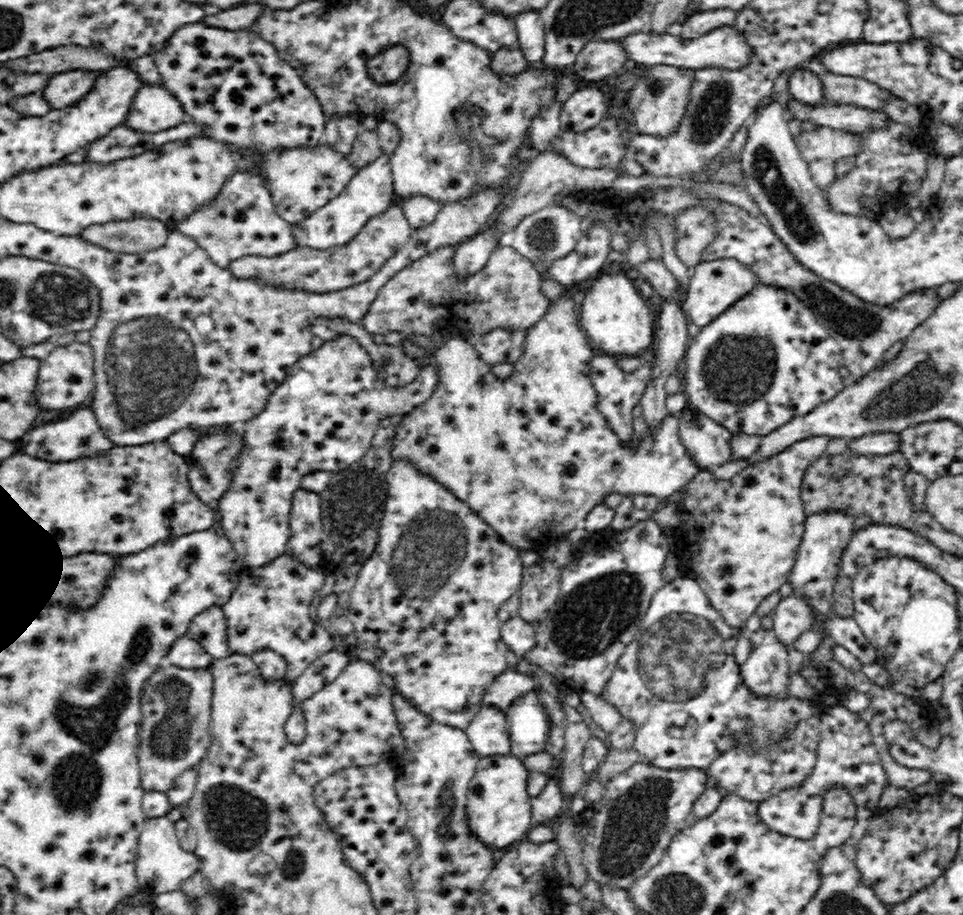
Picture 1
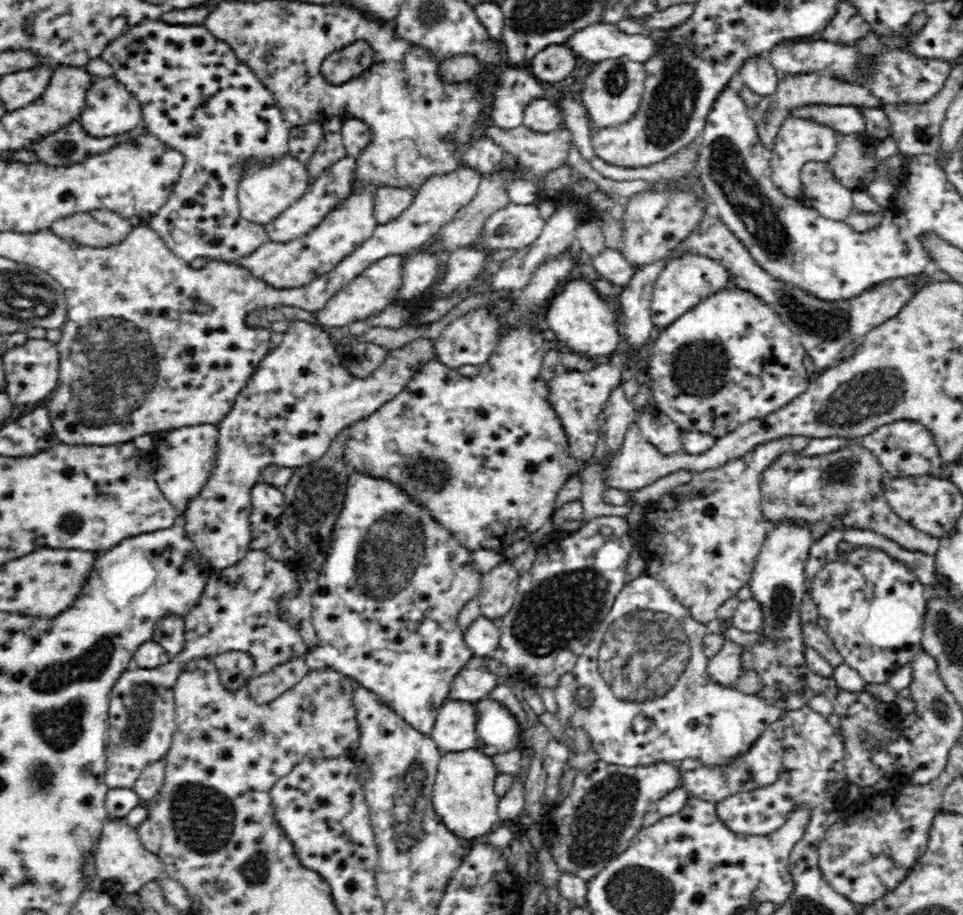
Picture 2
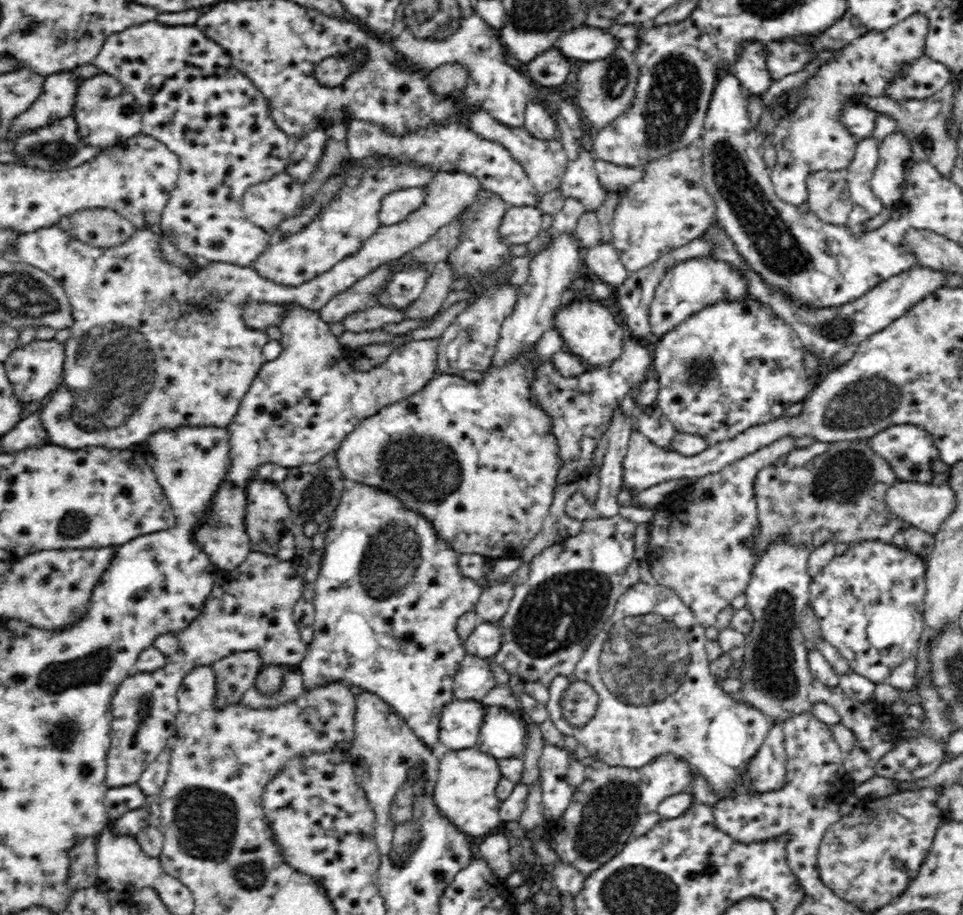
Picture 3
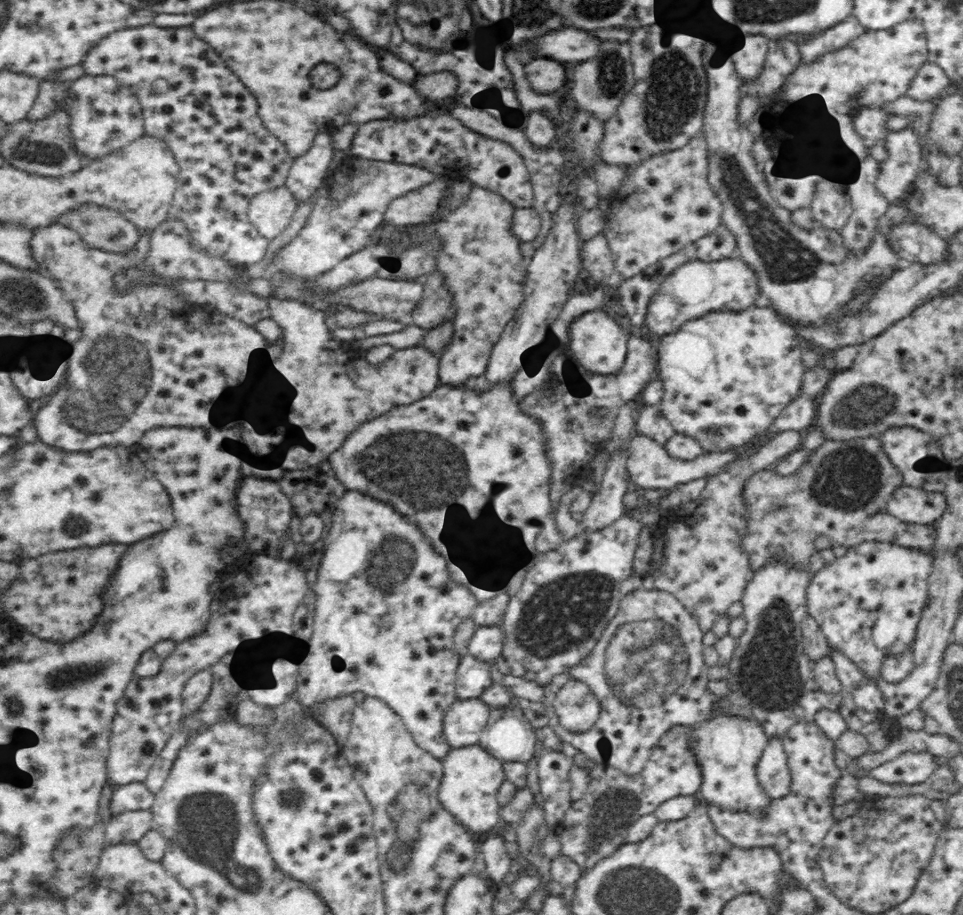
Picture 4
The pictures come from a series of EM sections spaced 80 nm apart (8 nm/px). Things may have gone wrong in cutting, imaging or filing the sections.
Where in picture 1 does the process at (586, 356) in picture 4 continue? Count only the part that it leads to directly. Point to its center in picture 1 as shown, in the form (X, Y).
(616, 319)

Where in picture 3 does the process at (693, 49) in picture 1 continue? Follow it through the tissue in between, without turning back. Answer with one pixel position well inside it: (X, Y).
(590, 45)

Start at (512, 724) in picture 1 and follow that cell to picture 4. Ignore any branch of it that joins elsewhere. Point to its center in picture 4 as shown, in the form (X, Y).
(508, 736)

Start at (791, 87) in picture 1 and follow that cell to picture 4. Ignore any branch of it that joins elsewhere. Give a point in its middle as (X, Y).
(749, 54)

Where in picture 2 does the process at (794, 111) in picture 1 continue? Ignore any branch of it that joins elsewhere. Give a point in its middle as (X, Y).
(847, 119)

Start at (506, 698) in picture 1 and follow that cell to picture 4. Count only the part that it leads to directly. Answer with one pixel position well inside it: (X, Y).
(473, 679)

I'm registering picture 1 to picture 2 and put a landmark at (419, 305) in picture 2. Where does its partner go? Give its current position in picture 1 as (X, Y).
(458, 309)

